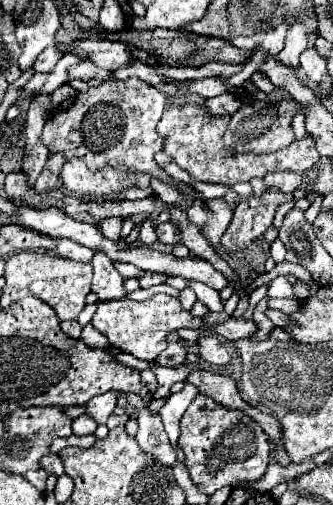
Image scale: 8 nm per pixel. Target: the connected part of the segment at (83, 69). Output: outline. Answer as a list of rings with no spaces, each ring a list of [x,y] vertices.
[[[81,62],[81,64],[77,64],[77,66],[71,66],[69,70],[67,70],[67,80],[71,82],[71,80],[83,80],[83,82],[89,82],[89,80],[95,80],[95,78],[101,78],[101,80],[105,80],[105,78],[109,78],[109,74],[105,72],[105,70],[101,70],[101,68],[95,68],[93,64],[89,64],[89,62]]]

